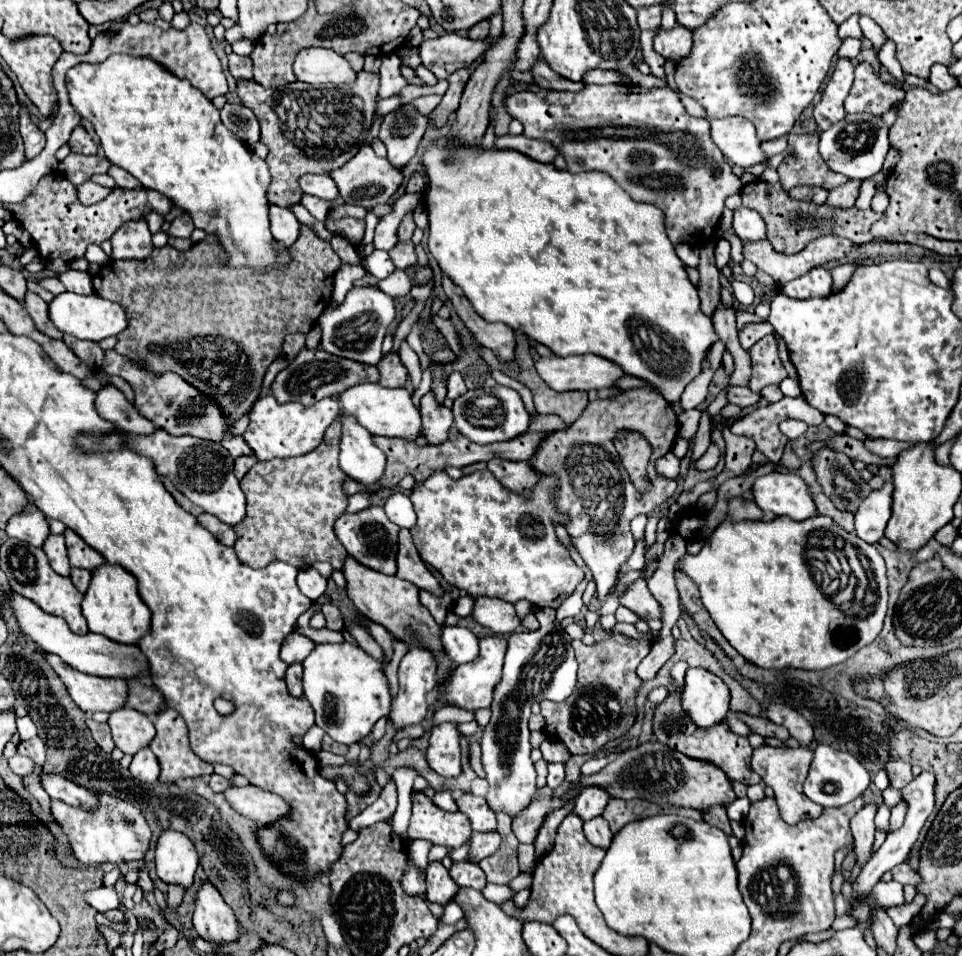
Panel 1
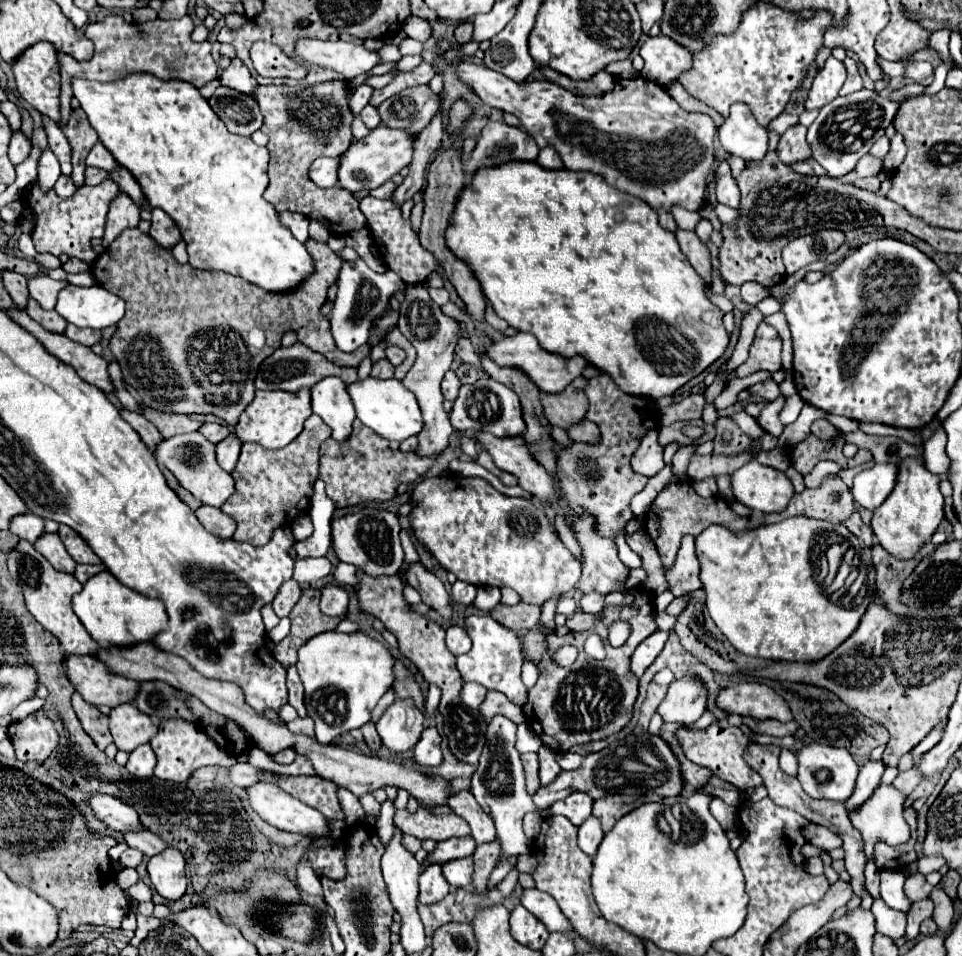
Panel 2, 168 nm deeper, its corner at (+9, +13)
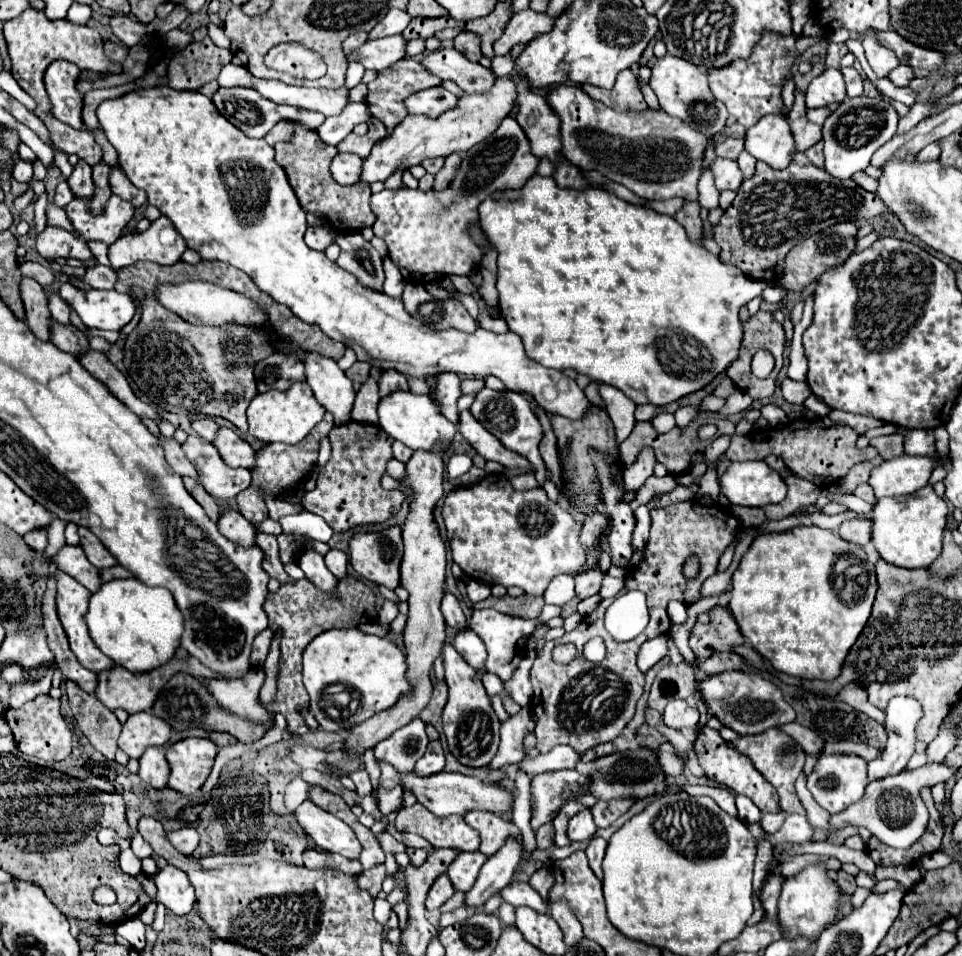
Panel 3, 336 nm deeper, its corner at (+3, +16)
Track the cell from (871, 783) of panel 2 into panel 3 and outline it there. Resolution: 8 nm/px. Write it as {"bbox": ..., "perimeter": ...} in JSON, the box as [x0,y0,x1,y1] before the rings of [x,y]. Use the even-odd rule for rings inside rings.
{"bbox":[868,696,922,780],"perimeter":[[[894,696],[884,712],[888,744],[882,752],[882,758],[876,758],[868,764],[870,780],[892,776],[906,768],[910,756],[914,754],[916,724],[922,718],[922,704],[914,698]]]}

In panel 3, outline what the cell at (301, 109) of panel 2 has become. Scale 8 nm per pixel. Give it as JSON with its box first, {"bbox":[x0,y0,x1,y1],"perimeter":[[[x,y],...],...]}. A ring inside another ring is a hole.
{"bbox":[276,124,376,232],"perimeter":[[[296,124],[296,136],[290,144],[276,144],[276,160],[286,168],[288,180],[300,200],[300,206],[306,212],[322,212],[332,228],[338,232],[358,232],[362,228],[368,228],[376,222],[376,214],[370,208],[370,184],[358,181],[352,186],[340,186],[332,180],[330,162],[338,154],[334,146],[326,146],[320,142],[320,138],[312,132],[302,128],[302,124]]]}

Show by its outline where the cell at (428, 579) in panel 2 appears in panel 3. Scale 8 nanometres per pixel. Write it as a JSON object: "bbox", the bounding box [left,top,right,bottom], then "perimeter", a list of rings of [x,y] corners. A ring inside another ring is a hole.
{"bbox":[442,592,466,630],"perimeter":[[[446,592],[442,598],[442,614],[444,614],[444,620],[448,626],[458,628],[458,630],[466,628],[466,616],[464,616],[458,600],[450,592]]]}

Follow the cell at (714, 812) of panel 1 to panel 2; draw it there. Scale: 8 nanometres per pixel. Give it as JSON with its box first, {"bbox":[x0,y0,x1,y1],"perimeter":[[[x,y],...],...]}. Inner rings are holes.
{"bbox":[668,737,712,795],"perimeter":[[[672,737],[668,743],[672,743],[672,747],[674,747],[674,751],[676,751],[676,757],[680,757],[680,763],[682,763],[684,783],[686,783],[684,795],[694,795],[696,791],[704,789],[704,787],[708,785],[708,779],[712,777],[712,773],[710,773],[708,769],[702,769],[702,767],[698,767],[698,765],[692,765],[692,763],[684,757],[684,753],[680,751],[680,745],[676,743],[674,737]]]}

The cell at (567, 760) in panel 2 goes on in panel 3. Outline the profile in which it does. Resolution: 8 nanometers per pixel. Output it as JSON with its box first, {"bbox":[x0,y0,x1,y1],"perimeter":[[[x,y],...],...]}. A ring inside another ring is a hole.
{"bbox":[518,746,578,774],"perimeter":[[[556,746],[550,754],[544,754],[544,756],[536,756],[536,758],[530,758],[526,756],[518,766],[528,772],[528,774],[540,774],[540,772],[546,772],[546,770],[564,770],[564,768],[576,768],[576,762],[578,762],[578,754],[570,748],[570,746]]]}

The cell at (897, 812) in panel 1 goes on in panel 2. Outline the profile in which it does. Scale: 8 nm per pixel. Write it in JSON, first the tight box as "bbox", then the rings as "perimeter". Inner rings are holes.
{"bbox":[894,769,920,797],"perimeter":[[[908,769],[904,773],[898,773],[898,777],[894,779],[894,789],[898,789],[900,793],[904,793],[906,797],[916,789],[916,785],[920,783],[920,773],[916,769]]]}

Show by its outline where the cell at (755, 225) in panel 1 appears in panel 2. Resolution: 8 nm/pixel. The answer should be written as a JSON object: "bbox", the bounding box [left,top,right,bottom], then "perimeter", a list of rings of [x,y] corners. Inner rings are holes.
{"bbox":[716,175,740,209],"perimeter":[[[724,175],[716,181],[716,197],[718,197],[718,203],[722,205],[728,205],[732,209],[740,207],[740,191],[732,175]]]}

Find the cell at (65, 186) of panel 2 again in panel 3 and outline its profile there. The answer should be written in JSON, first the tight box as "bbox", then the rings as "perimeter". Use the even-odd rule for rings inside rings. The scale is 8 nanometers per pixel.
{"bbox":[54,182,74,208],"perimeter":[[[60,182],[58,184],[58,188],[56,188],[56,194],[54,194],[54,204],[58,206],[58,208],[66,208],[66,204],[72,200],[74,196],[72,196],[72,192],[70,192],[70,186],[68,186],[68,182]]]}

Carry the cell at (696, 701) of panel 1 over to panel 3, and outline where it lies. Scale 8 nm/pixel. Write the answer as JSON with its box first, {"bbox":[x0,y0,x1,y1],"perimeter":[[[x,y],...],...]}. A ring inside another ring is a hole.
{"bbox":[662,700,700,730],"perimeter":[[[672,700],[662,714],[664,724],[674,730],[692,730],[696,728],[698,718],[700,718],[698,710],[690,708],[684,700]]]}

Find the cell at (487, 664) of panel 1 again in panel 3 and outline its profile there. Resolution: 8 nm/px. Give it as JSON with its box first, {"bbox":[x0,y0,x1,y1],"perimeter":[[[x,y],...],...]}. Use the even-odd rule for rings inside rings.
{"bbox":[470,606,560,682],"perimeter":[[[544,606],[544,612],[538,618],[518,618],[518,616],[508,616],[508,614],[496,612],[496,610],[474,610],[472,620],[470,620],[470,630],[474,630],[486,644],[486,650],[488,650],[486,670],[500,676],[502,682],[510,680],[512,672],[518,668],[522,656],[526,654],[524,644],[530,638],[530,634],[534,632],[534,628],[540,622],[544,622],[544,620],[548,620],[552,616],[558,616],[558,614],[560,614],[558,606]]]}

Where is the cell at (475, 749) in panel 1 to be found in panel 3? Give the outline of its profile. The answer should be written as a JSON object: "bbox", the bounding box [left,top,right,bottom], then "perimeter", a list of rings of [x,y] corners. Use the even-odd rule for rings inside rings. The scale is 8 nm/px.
{"bbox":[442,646,500,768],"perimeter":[[[444,646],[442,658],[444,658],[444,668],[446,668],[446,684],[450,688],[450,696],[444,708],[444,716],[442,716],[448,750],[464,766],[472,766],[472,768],[488,766],[498,752],[500,720],[494,714],[490,698],[480,682],[480,676],[474,672],[474,668],[470,668],[466,660],[462,660],[462,656],[452,646]]]}

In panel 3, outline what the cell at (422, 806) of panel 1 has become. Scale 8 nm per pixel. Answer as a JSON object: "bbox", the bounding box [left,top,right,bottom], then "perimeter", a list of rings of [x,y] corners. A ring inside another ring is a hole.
{"bbox":[396,802,480,852],"perimeter":[[[420,802],[398,812],[396,830],[414,832],[426,838],[434,848],[454,848],[458,852],[474,852],[480,848],[478,832],[474,832],[462,816],[434,816]]]}

